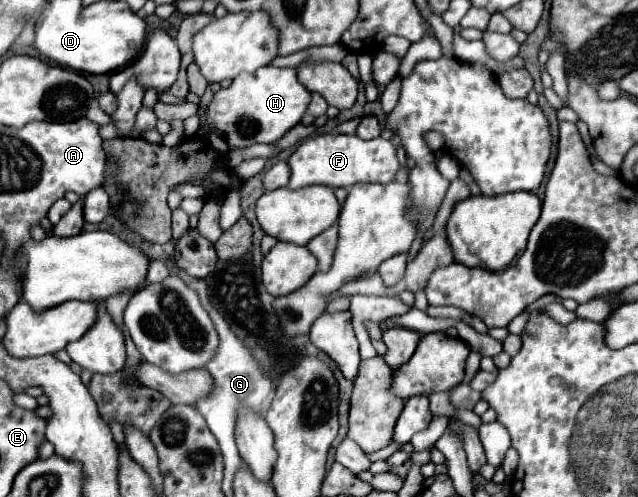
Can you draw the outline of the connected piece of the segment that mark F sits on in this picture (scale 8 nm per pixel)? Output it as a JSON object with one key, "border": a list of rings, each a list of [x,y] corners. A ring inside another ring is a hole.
{"border":[[[319,134],[305,138],[299,148],[289,158],[291,180],[289,188],[305,188],[313,184],[331,188],[349,188],[353,184],[389,184],[395,180],[399,170],[399,160],[391,140],[375,138],[361,140],[355,134]]]}

